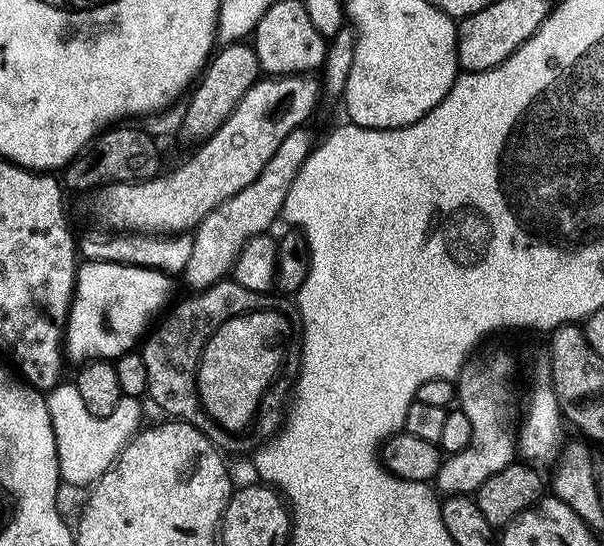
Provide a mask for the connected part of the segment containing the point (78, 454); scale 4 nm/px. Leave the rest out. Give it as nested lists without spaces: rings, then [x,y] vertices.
[[[56,388],[46,391],[45,394],[60,467],[75,466],[82,458],[87,458],[91,454],[92,479],[97,480],[110,466],[114,466],[119,453],[140,429],[139,421],[143,418],[144,403],[140,399],[124,396],[117,404],[117,408],[109,412],[109,416],[91,416],[89,408],[85,408],[84,402],[81,401],[81,392],[73,388],[63,389]]]

